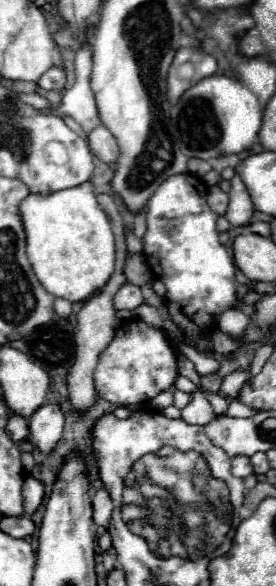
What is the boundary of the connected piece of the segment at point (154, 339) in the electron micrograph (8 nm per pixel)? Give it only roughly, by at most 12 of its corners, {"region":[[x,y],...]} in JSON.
{"region":[[137,320],[95,370],[97,394],[141,406],[177,378],[167,336]]}

